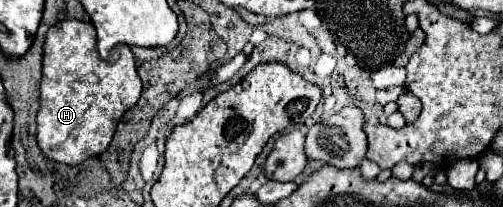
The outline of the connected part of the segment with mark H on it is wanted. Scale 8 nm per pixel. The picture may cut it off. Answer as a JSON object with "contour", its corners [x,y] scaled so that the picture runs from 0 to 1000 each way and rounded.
{"contour":[[[123,97],[91,155],[87,280],[83,280],[83,396],[80,396],[80,522],[76,522],[76,705],[83,734],[123,792],[159,792],[175,763],[199,754],[247,541],[278,473],[282,396],[270,348],[270,280],[254,222],[231,222],[211,290],[191,251],[191,145],[163,97]]]}

